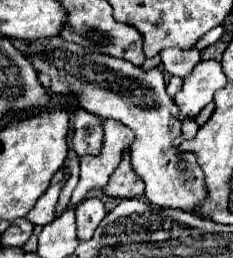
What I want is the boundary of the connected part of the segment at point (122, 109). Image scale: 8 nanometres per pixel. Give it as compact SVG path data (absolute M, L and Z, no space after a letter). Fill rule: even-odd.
M60 37L30 41L26 57L38 73L50 77L50 89L54 93L74 93L78 95L80 107L88 113L100 115L104 119L116 119L134 131L136 137L130 147L132 165L146 185L144 195L150 199L150 203L192 211L198 203L204 201L204 175L196 163L196 155L180 153L176 147L172 147L172 141L182 131L178 121L178 107L166 95L164 75L160 69L144 71L126 59L90 53L80 45Z

